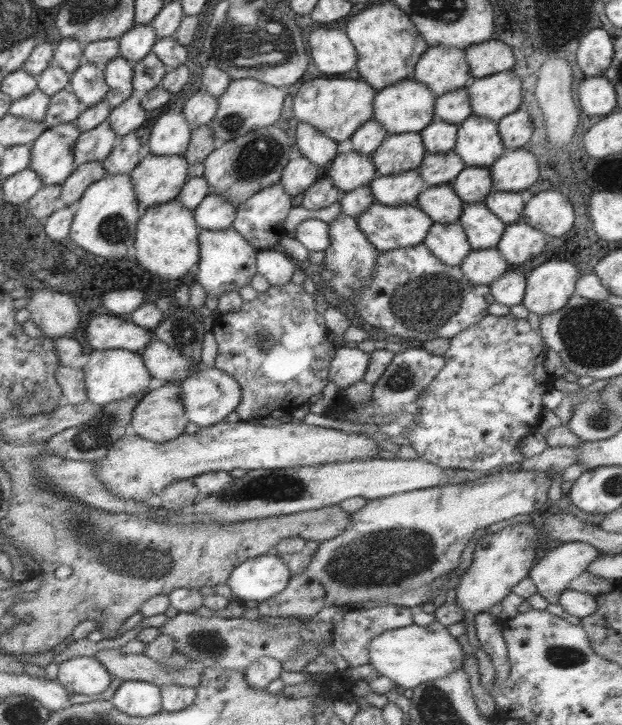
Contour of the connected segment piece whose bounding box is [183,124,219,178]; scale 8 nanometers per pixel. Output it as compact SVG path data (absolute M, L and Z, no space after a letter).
M208 124L191 129L191 141L183 154L187 160L190 178L203 176L205 160L218 145L219 141Z

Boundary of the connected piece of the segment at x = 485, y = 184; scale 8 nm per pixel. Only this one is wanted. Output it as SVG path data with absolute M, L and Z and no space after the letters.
M465 166L452 182L456 194L465 202L480 202L493 188L492 173L482 166Z

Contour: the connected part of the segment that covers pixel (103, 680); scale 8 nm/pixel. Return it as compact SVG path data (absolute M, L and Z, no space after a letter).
M75 656L59 665L56 679L72 693L94 698L110 686L110 671L96 657Z

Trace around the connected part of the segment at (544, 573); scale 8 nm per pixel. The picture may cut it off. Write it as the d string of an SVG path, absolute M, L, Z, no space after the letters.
M574 541L566 544L549 545L539 556L529 577L550 604L559 601L561 592L583 574L598 557L600 550L586 542Z

